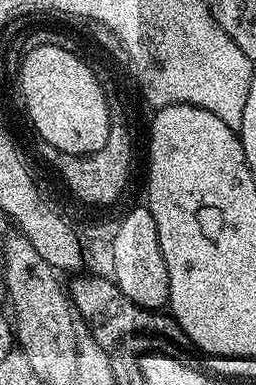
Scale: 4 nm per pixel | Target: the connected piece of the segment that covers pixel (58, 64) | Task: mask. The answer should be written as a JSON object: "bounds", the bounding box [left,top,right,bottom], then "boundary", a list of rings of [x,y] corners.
{"bounds":[21,44,109,155],"boundary":[[[43,44],[21,60],[21,95],[38,137],[63,155],[90,155],[103,149],[109,133],[107,97],[85,59],[76,51]]]}

